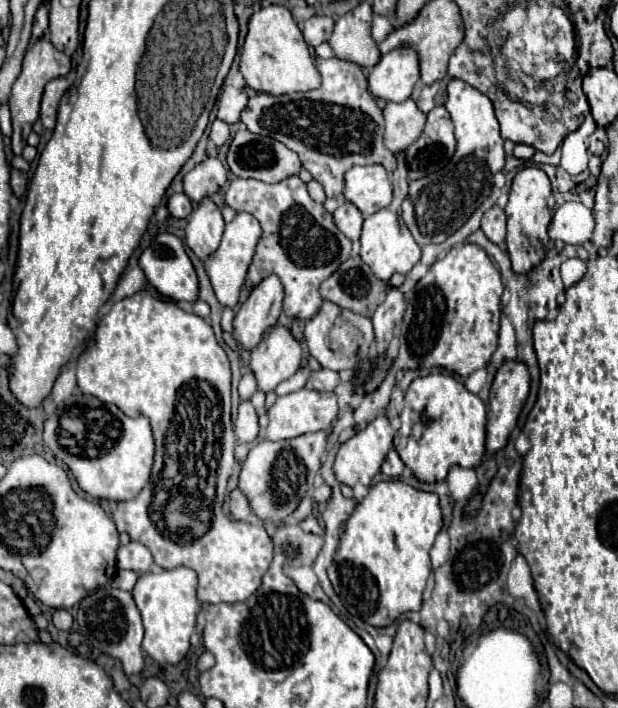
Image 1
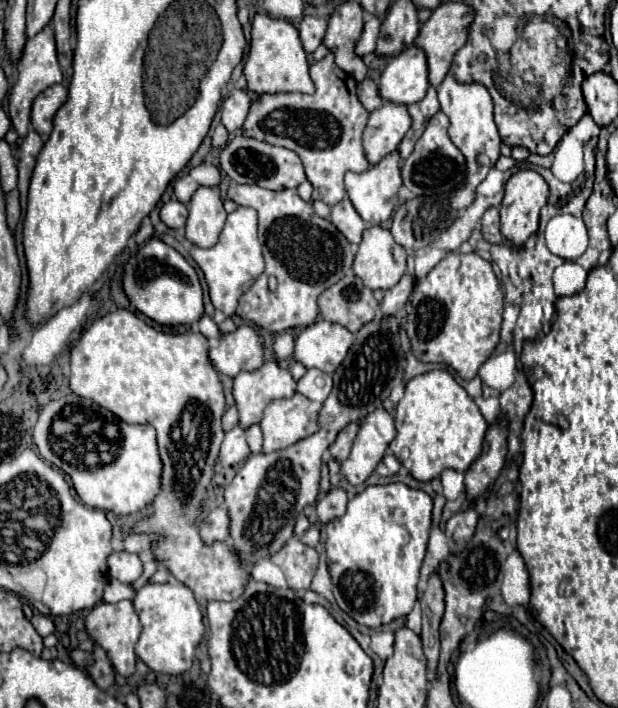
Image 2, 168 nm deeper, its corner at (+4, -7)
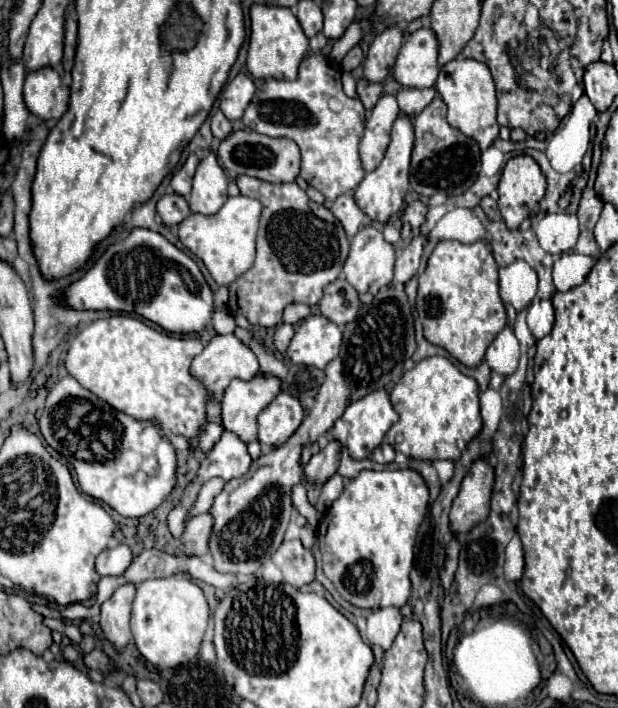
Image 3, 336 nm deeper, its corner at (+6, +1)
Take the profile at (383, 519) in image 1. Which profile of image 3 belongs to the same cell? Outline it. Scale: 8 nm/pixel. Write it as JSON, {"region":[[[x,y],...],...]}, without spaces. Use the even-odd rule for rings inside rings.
{"region":[[[362,470],[348,482],[342,496],[330,506],[318,524],[318,548],[322,554],[322,570],[332,580],[342,598],[358,608],[404,606],[410,596],[410,568],[414,560],[414,540],[418,526],[429,512],[429,491],[424,478],[416,470]]]}

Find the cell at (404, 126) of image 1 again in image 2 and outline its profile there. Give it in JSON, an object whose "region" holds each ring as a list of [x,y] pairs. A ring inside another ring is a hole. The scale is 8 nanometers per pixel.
{"region":[[[384,102],[378,110],[374,110],[364,130],[364,152],[368,162],[378,164],[384,156],[388,156],[388,152],[394,152],[410,126],[412,118],[402,104]]]}

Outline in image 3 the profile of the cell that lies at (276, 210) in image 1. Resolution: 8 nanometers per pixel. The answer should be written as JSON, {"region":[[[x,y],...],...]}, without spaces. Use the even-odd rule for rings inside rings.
{"region":[[[238,176],[240,194],[252,196],[264,204],[260,230],[256,238],[254,266],[234,280],[238,310],[254,326],[276,328],[282,324],[282,312],[290,302],[316,306],[324,286],[334,282],[348,258],[348,238],[334,214],[312,202],[296,182],[270,184],[252,176]]]}

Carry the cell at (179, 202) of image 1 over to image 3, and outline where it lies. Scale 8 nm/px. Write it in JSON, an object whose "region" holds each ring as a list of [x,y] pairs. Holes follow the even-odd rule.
{"region":[[[164,194],[158,200],[156,210],[158,210],[158,214],[160,214],[160,218],[162,218],[162,222],[166,226],[180,224],[190,214],[188,202],[182,196],[178,196],[178,194]]]}

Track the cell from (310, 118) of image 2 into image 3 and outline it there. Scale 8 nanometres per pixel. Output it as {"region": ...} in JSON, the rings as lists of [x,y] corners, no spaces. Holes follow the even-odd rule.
{"region":[[[310,54],[302,60],[298,78],[296,80],[276,80],[270,78],[262,84],[262,88],[256,90],[252,102],[248,104],[242,122],[246,128],[266,134],[270,138],[290,138],[300,146],[302,152],[302,170],[300,176],[314,188],[318,188],[326,200],[336,200],[338,196],[346,192],[354,192],[354,188],[362,182],[362,176],[366,174],[360,156],[358,156],[358,142],[364,134],[364,106],[360,100],[348,98],[342,92],[342,80],[340,80],[340,68],[330,62],[322,54]]]}

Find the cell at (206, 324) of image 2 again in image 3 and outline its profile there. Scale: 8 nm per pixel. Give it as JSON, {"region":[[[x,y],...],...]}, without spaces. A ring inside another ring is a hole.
{"region":[[[220,310],[212,318],[212,326],[218,334],[232,334],[234,328],[236,328],[236,322],[234,322],[234,316],[228,310]]]}

